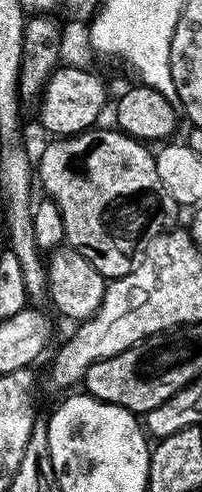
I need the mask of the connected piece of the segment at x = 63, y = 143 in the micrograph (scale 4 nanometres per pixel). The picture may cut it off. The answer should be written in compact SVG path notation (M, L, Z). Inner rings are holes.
M88 129L78 135L59 137L51 141L51 144L44 149L43 156L37 159L37 183L38 186L40 183L40 185L47 190L44 191L46 198L54 201L61 209L61 221L65 225L63 238L66 246L71 247L77 253L81 253L81 257L85 257L85 261L89 261L89 265L93 265L93 269L97 269L97 273L101 273L104 279L110 281L112 279L125 277L135 268L137 256L144 250L145 244L164 234L164 232L174 224L171 222L181 214L181 208L178 203L173 201L173 197L169 197L165 185L161 185L161 177L157 177L155 156L144 144L140 143L138 139L132 139L130 135L123 134L123 132L118 129L110 129L111 131L99 130L100 129Z

